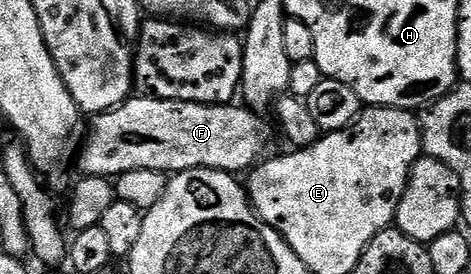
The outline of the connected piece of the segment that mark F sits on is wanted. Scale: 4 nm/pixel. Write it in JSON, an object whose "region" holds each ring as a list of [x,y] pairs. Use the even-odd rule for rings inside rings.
{"region":[[[132,97],[128,102],[95,116],[91,120],[92,132],[80,151],[80,167],[84,175],[102,175],[115,177],[122,173],[130,173],[134,169],[150,169],[175,173],[205,167],[240,173],[247,172],[257,166],[261,158],[260,150],[264,147],[264,135],[260,132],[260,123],[247,106],[225,105],[215,107],[205,103],[183,103],[169,99],[154,99],[151,97]]]}

